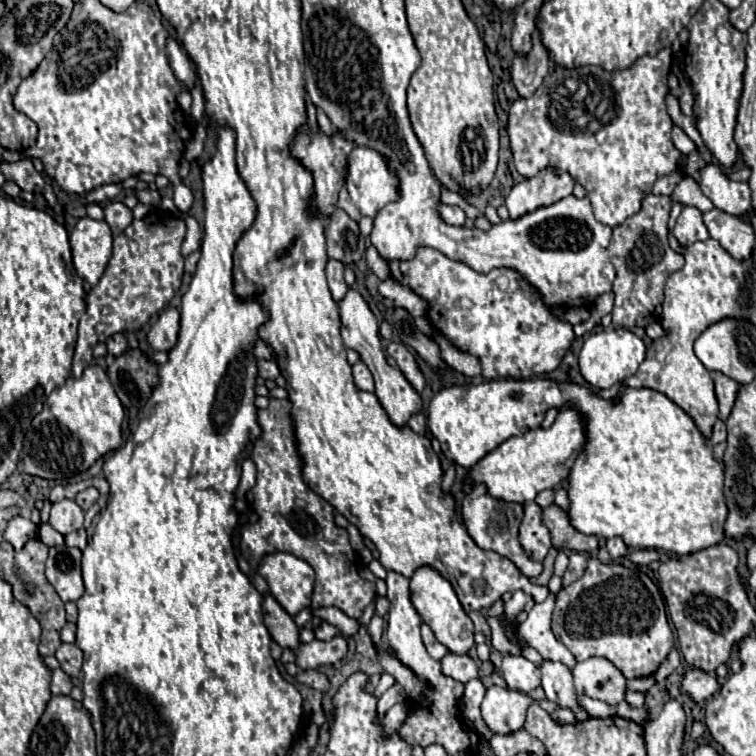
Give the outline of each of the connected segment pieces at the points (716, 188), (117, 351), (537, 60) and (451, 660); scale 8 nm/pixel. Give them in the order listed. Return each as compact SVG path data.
M716 163L700 169L700 189L720 211L742 217L750 209L750 187L742 181L728 179Z
M116 333L114 337L110 337L110 339L106 341L106 345L108 345L108 353L114 355L114 357L122 355L122 353L128 349L128 341L126 341L126 337L120 335L120 333Z
M538 27L532 33L530 53L526 55L516 53L516 63L522 63L522 65L512 65L514 87L522 97L530 97L542 85L544 77L548 75L548 67L550 67L548 49L542 43Z
M448 653L440 663L442 663L442 673L460 683L468 683L470 679L478 677L478 667L468 655Z

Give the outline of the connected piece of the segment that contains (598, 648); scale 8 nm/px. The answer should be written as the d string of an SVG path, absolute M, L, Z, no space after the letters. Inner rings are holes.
M596 557L588 559L584 575L566 585L556 595L552 613L552 631L564 643L576 661L588 657L606 657L626 679L654 675L666 655L674 649L674 633L666 617L660 589L648 587L638 569L624 565L604 565Z

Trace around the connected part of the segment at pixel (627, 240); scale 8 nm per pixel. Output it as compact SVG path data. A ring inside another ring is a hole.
M646 195L642 199L642 209L626 225L614 229L610 241L610 261L616 269L614 281L614 309L612 323L618 327L636 327L656 319L656 305L660 315L660 305L664 297L664 281L672 271L678 271L684 265L684 257L668 245L668 217L672 201L664 195Z

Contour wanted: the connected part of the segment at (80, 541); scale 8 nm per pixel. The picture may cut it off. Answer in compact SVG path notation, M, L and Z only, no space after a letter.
M78 529L78 531L68 533L68 535L66 535L66 545L68 545L68 547L84 549L84 547L86 547L86 529Z

